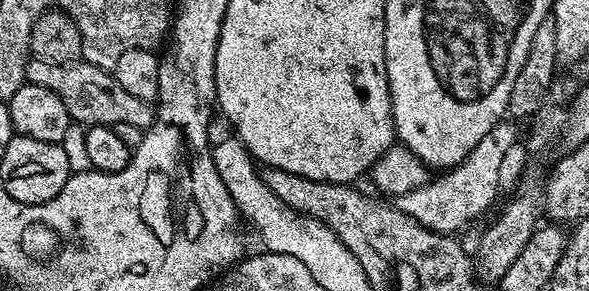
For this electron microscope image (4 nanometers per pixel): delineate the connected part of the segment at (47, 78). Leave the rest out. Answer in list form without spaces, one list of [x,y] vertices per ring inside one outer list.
[[[29,58],[28,68],[24,70],[24,78],[34,85],[42,85],[58,97],[62,97],[62,105],[70,113],[73,124],[90,127],[115,127],[117,123],[138,125],[142,128],[152,126],[154,118],[153,104],[126,93],[122,85],[118,85],[115,74],[111,70],[99,67],[87,61],[77,61],[71,65],[54,65],[41,59]]]

